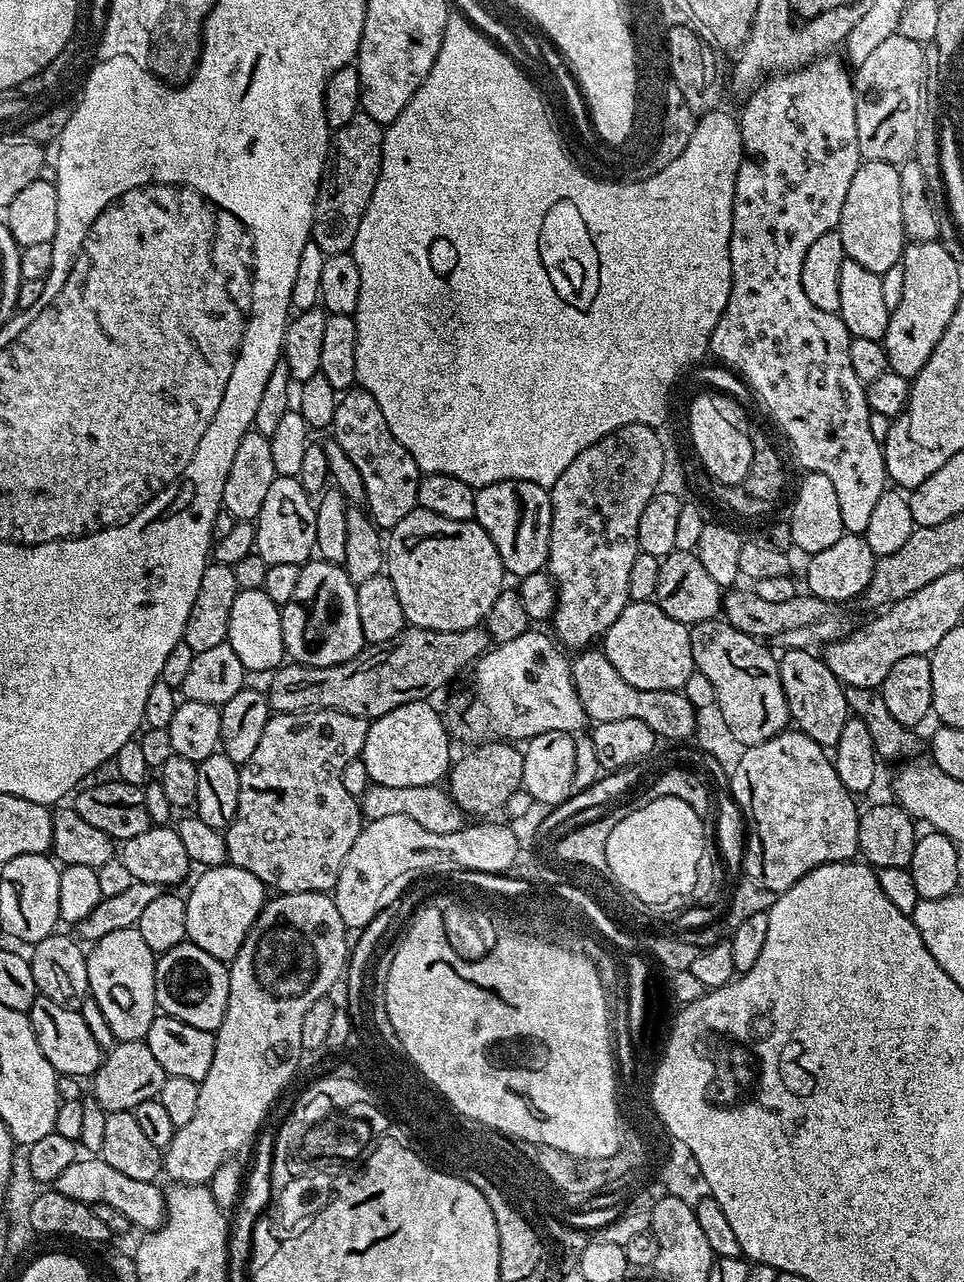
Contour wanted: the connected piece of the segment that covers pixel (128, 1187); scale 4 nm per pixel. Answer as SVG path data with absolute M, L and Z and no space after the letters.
M77 1158L70 1166L66 1166L66 1170L62 1170L62 1174L58 1174L54 1188L55 1191L66 1194L66 1198L74 1198L89 1206L98 1204L114 1206L114 1210L126 1214L128 1223L133 1229L155 1230L163 1226L166 1215L165 1189L159 1188L158 1185L159 1183L151 1180L138 1182L138 1178L130 1178L114 1170L114 1166L110 1166L110 1162L106 1162L103 1158Z

